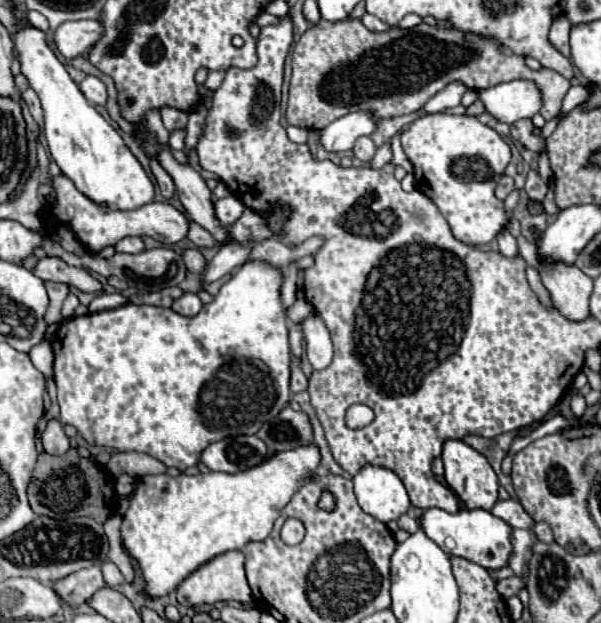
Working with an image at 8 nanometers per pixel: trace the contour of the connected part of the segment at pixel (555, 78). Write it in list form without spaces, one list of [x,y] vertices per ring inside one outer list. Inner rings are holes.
[[[358,19],[340,23],[320,21],[314,29],[308,29],[294,47],[286,119],[290,125],[320,131],[334,119],[360,109],[372,111],[378,119],[414,113],[452,81],[462,81],[468,89],[480,91],[514,79],[536,83],[542,93],[540,115],[546,121],[560,113],[562,97],[570,89],[570,81],[552,69],[530,71],[522,57],[512,55],[502,47],[498,49],[490,39],[472,33],[464,35],[452,27],[430,27],[424,23],[412,29],[372,33]],[[344,67],[348,67],[348,85],[342,83],[342,87],[334,91],[328,85],[330,75]],[[344,97],[348,97],[348,103],[344,103]]]

